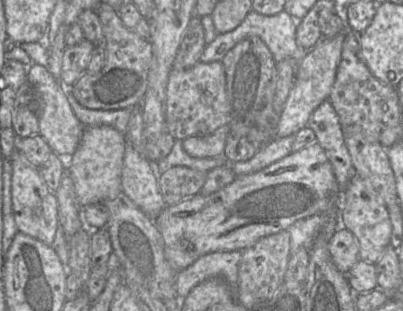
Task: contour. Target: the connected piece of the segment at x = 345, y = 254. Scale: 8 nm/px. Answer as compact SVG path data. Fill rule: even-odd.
M339 227L332 235L328 249L333 263L343 274L347 274L360 260L357 239L344 227Z

